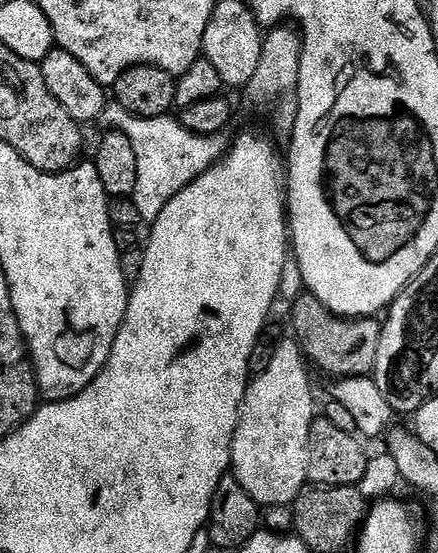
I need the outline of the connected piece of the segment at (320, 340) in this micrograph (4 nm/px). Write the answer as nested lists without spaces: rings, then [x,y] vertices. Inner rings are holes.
[[[306,292],[290,303],[291,326],[293,337],[299,343],[304,358],[312,367],[315,366],[336,378],[357,378],[367,376],[374,371],[377,360],[377,344],[383,331],[382,325],[374,317],[343,318],[335,314],[321,300]],[[376,321],[376,322],[375,322]]]

